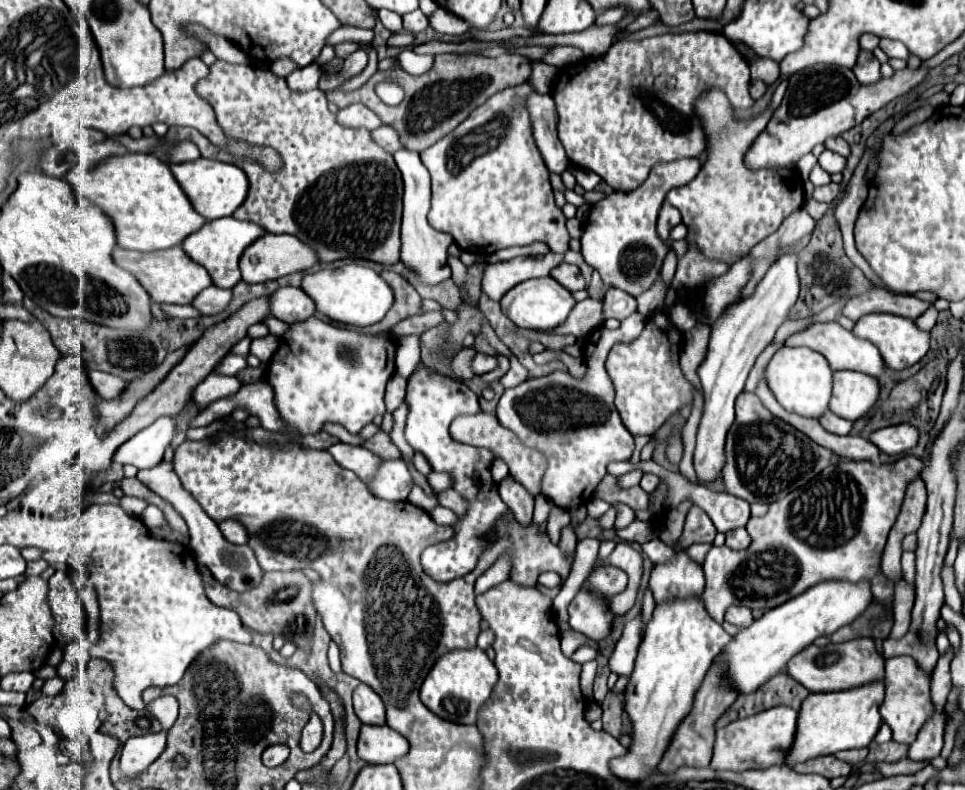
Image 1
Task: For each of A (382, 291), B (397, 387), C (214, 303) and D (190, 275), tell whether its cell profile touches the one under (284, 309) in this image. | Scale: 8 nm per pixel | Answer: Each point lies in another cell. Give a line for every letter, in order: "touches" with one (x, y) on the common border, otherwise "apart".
A: touches (309, 297)
B: apart
C: apart
D: apart

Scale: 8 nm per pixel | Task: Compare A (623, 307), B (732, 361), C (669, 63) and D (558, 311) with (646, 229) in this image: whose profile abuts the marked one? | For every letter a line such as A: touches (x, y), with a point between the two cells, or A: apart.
A: touches (624, 291)
B: apart
C: touches (652, 168)
D: apart

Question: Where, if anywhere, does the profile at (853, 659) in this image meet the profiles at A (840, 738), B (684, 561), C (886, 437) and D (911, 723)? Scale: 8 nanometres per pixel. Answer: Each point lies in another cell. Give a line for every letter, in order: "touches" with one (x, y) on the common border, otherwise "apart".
A: touches (845, 689)
B: apart
C: apart
D: touches (884, 669)

